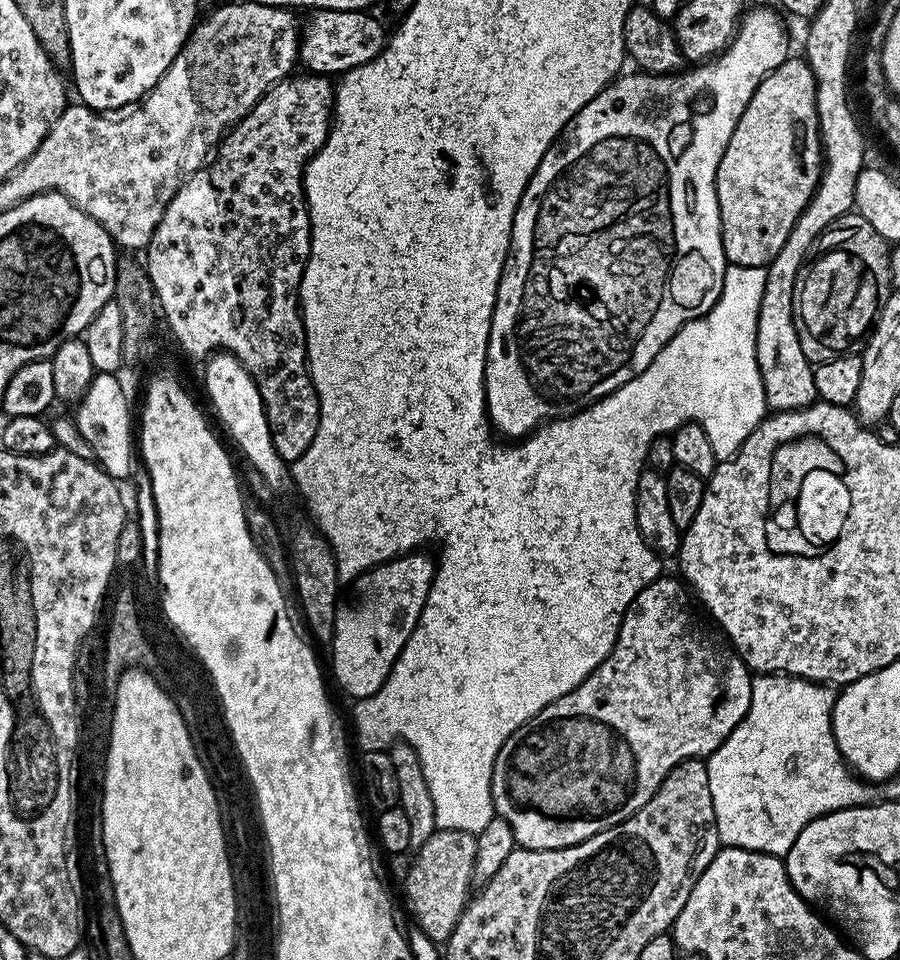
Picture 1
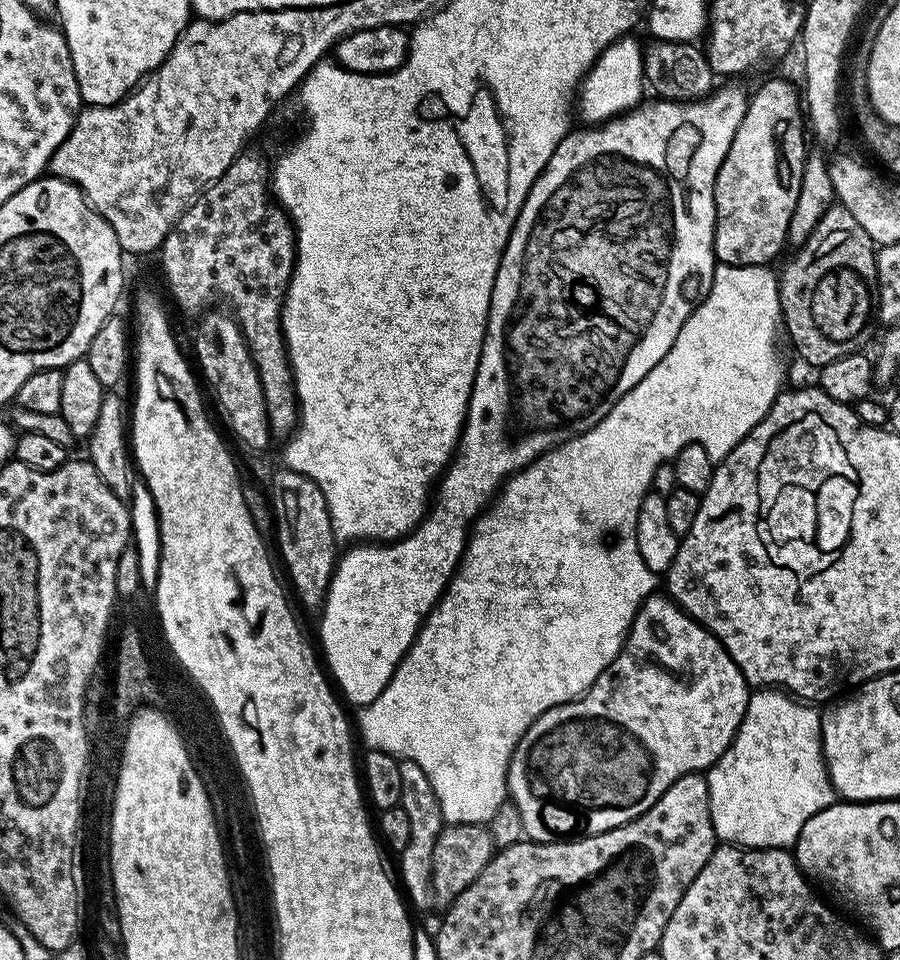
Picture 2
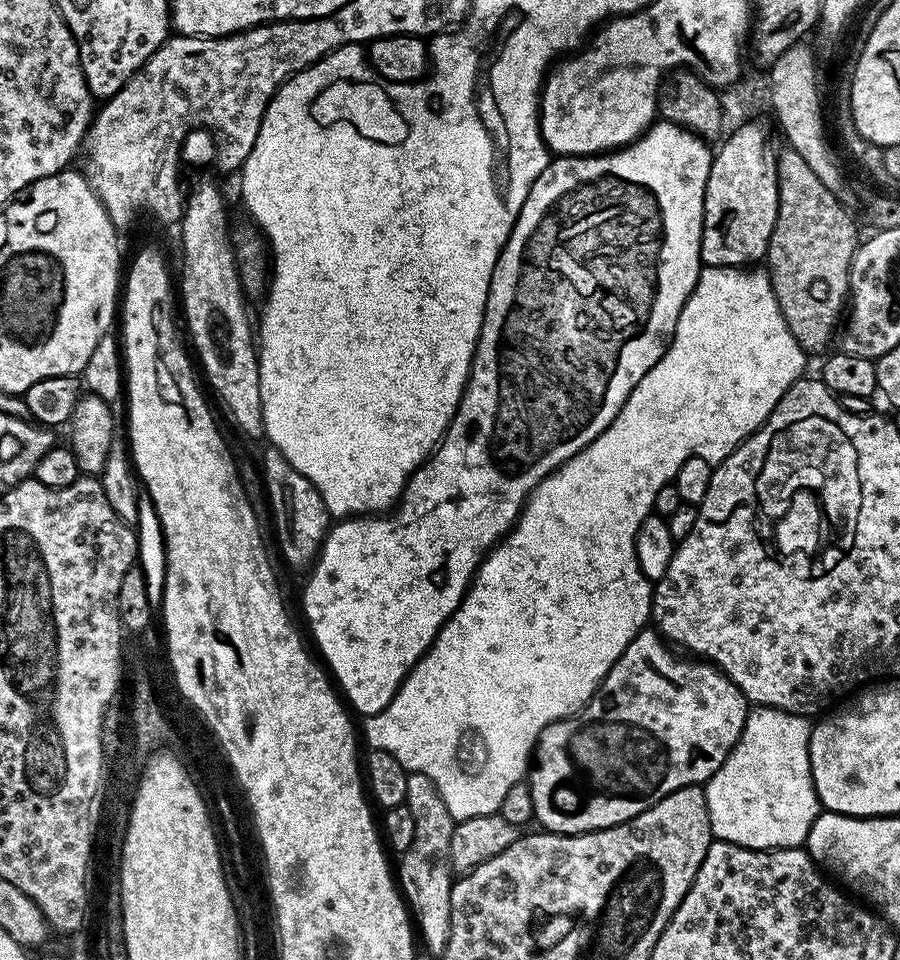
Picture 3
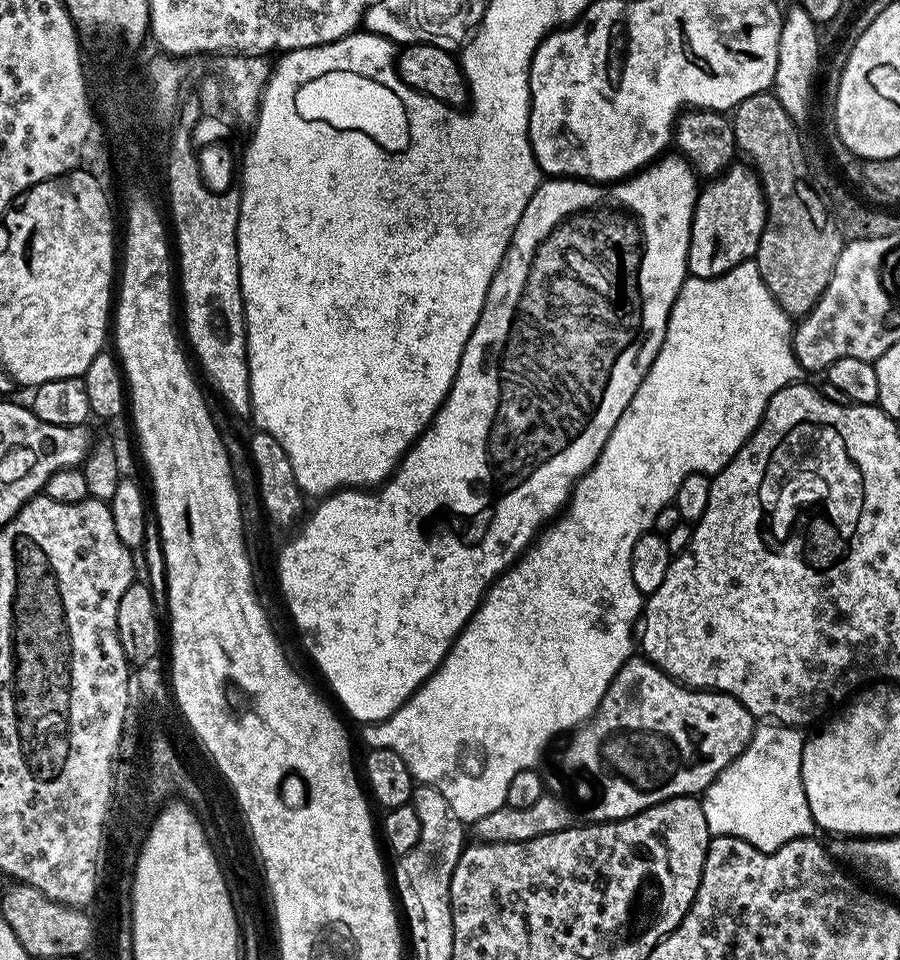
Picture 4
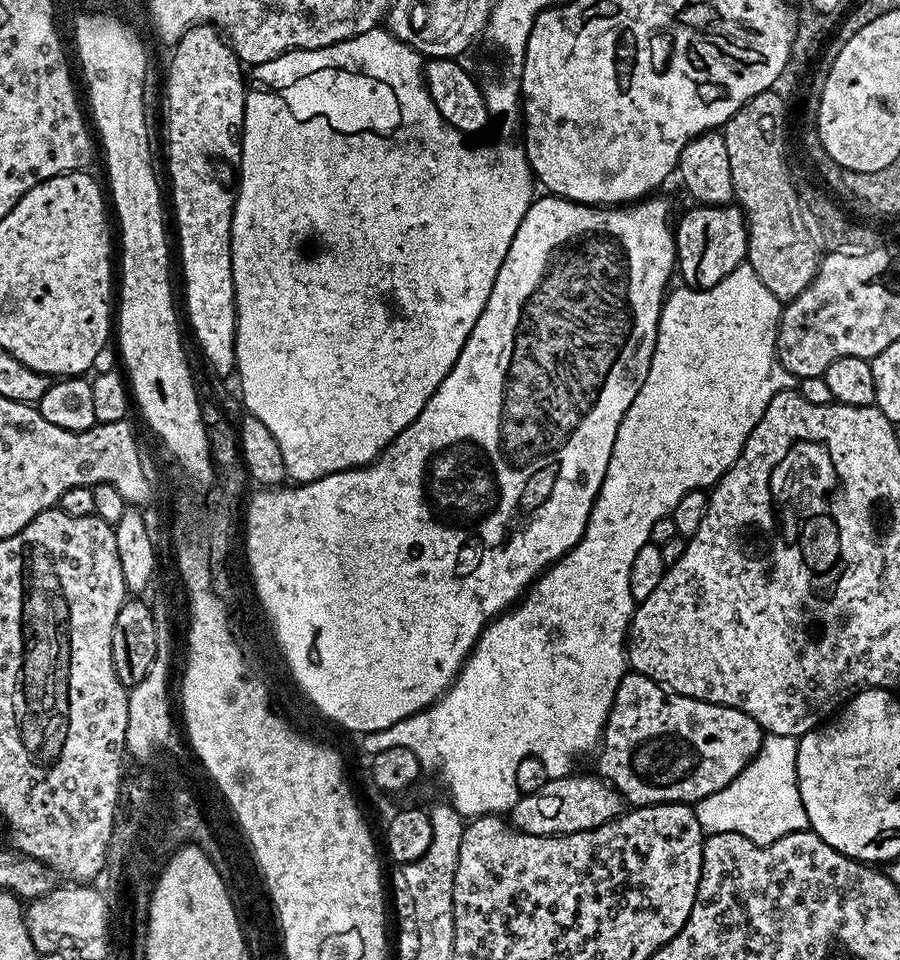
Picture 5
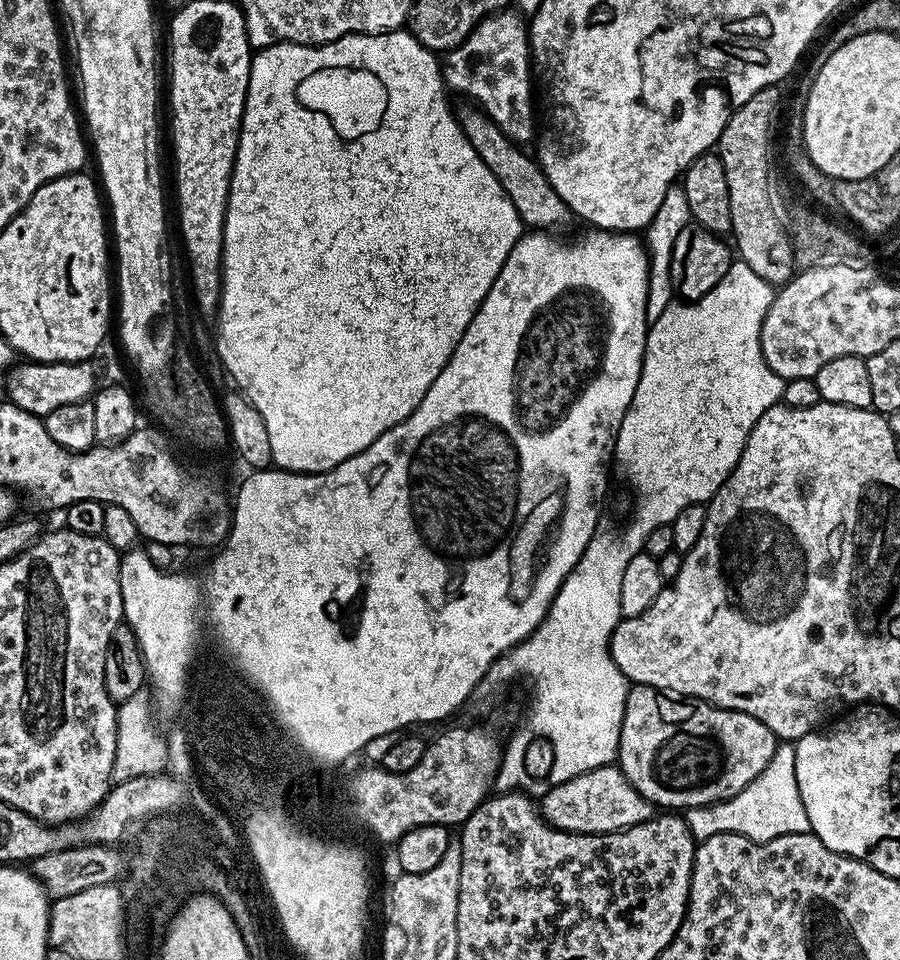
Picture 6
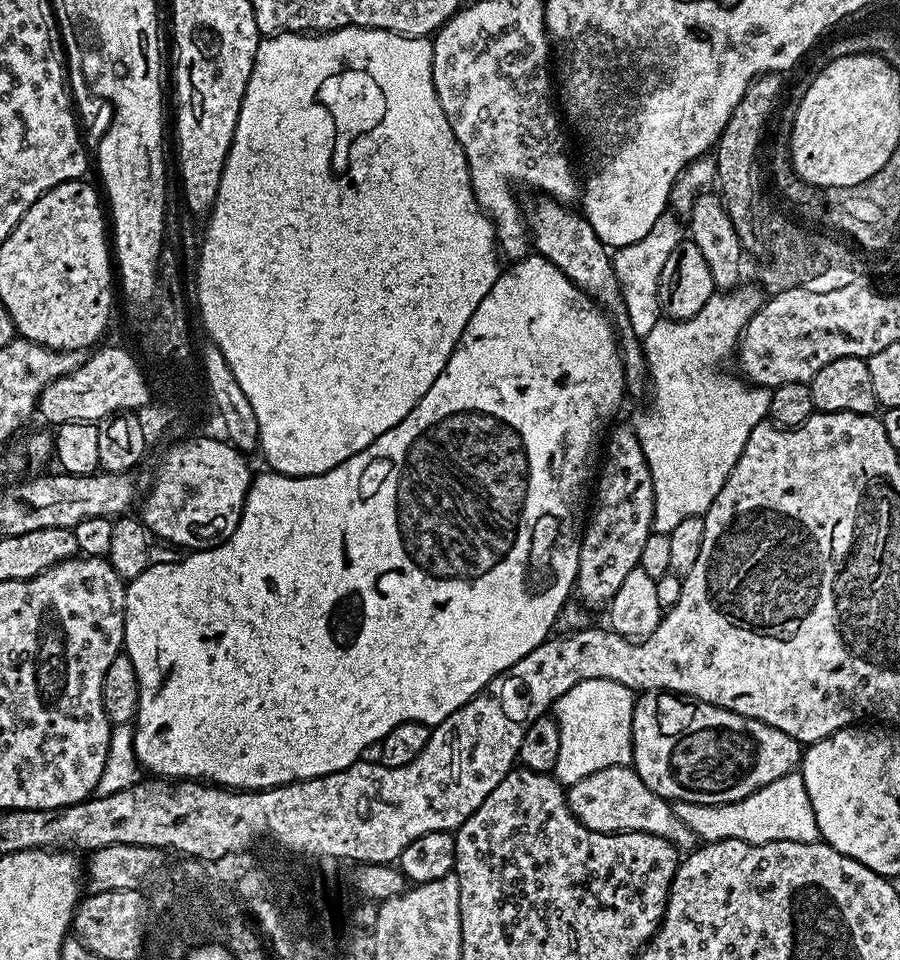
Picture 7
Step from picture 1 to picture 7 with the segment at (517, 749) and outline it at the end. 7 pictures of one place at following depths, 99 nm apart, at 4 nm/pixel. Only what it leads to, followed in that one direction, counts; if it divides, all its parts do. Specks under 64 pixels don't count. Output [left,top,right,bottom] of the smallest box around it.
[632,692,802,804]

